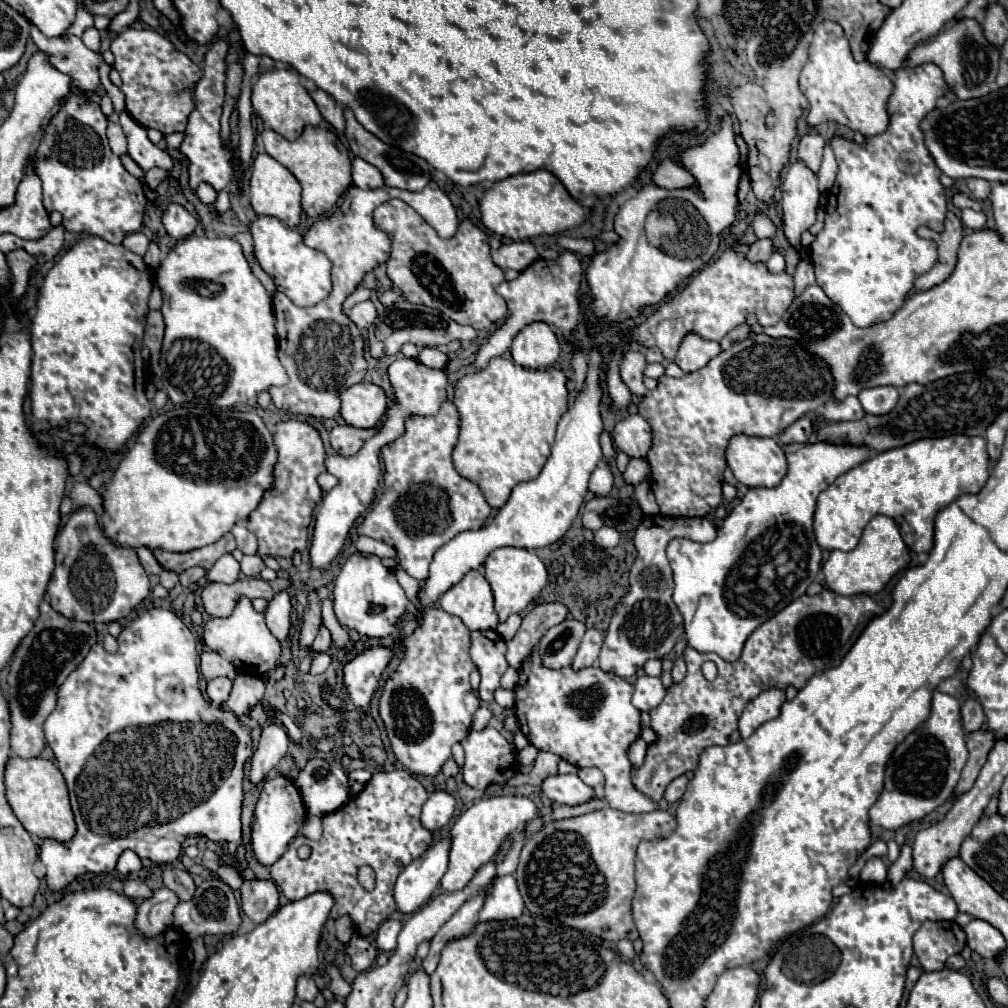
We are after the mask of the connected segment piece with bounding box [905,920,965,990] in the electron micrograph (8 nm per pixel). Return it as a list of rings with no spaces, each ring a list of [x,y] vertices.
[[[927,920],[913,938],[913,948],[919,958],[919,968],[909,968],[907,970],[907,988],[917,982],[921,972],[931,972],[931,970],[941,970],[945,966],[945,960],[953,954],[959,954],[965,946],[965,934],[957,926],[957,934],[951,926],[945,926],[943,922],[933,922]]]

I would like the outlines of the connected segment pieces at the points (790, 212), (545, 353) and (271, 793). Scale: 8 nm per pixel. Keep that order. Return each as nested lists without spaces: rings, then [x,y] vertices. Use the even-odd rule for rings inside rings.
[[[797,160],[785,174],[781,198],[785,238],[795,250],[801,250],[801,234],[815,224],[819,198],[817,178]]]
[[[545,322],[527,324],[511,346],[513,360],[523,368],[547,368],[559,358],[559,352],[559,340]]]
[[[273,776],[263,782],[263,790],[259,794],[259,800],[255,804],[255,816],[251,824],[251,846],[255,852],[255,858],[263,866],[271,866],[289,846],[289,842],[295,838],[299,832],[303,820],[307,816],[303,798],[297,790],[297,786],[287,780],[285,776]]]

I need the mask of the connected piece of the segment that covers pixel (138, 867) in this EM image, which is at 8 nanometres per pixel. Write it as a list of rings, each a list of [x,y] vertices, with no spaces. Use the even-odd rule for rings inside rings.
[[[125,850],[121,856],[119,856],[119,862],[117,862],[117,870],[127,876],[127,874],[135,874],[139,878],[151,878],[153,874],[143,866],[143,860],[133,852],[133,850]]]

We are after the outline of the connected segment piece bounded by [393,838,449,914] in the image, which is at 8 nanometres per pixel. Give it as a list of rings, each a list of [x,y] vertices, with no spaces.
[[[449,838],[429,846],[429,850],[413,860],[395,882],[395,904],[401,914],[413,914],[419,910],[437,888],[439,880],[447,872]]]

